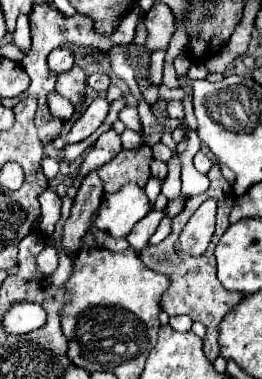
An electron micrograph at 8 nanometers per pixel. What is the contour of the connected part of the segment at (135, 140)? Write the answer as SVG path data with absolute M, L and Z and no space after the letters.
M125 129L121 133L121 141L123 141L123 149L137 149L137 147L143 145L141 135L137 131L133 131L133 129Z

